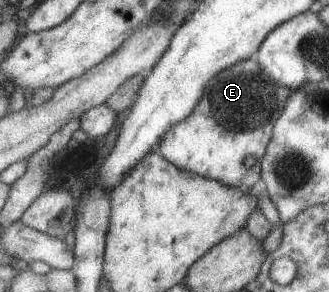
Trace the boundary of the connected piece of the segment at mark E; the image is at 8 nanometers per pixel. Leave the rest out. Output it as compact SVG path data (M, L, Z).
M256 57L226 68L210 83L212 83L212 91L204 94L198 107L186 120L182 120L169 129L163 140L160 140L158 151L182 169L250 192L250 189L262 178L263 157L272 141L276 122L282 117L291 93L298 90L285 88L284 85L274 81L273 77L264 71L263 65Z

